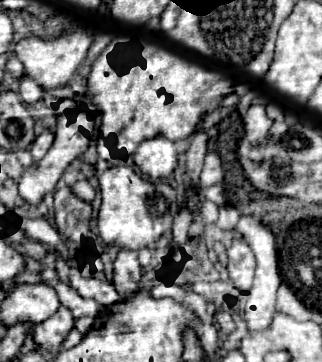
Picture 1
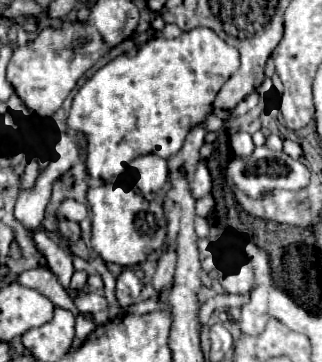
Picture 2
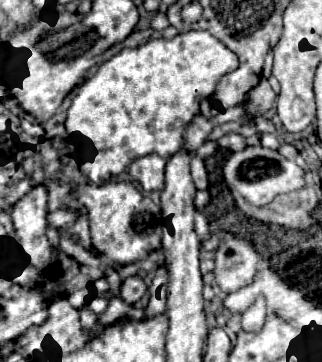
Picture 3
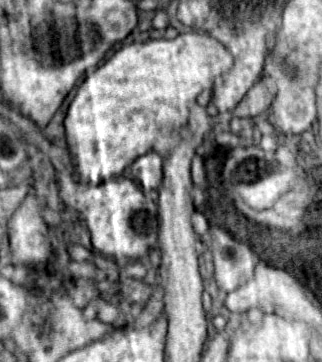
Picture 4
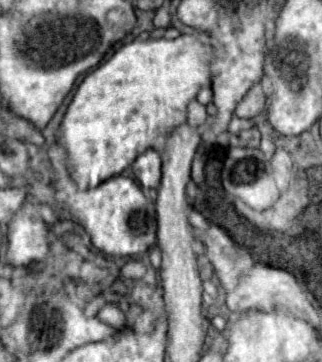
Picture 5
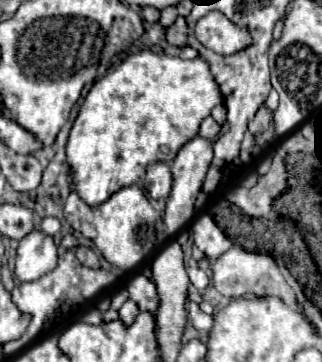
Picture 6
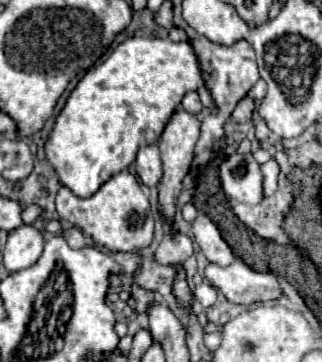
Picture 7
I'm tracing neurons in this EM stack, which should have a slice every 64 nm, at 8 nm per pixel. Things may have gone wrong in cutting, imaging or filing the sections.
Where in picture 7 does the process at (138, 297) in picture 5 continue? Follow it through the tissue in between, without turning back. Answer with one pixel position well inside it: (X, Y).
(167, 330)

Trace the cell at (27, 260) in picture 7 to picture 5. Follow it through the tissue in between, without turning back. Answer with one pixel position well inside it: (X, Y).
(28, 237)

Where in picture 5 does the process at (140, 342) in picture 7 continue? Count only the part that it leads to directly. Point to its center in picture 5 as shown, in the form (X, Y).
(146, 322)

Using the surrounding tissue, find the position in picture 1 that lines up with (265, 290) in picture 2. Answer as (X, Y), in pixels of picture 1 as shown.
(271, 277)

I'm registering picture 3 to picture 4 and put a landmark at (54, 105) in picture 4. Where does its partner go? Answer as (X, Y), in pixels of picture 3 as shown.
(54, 105)

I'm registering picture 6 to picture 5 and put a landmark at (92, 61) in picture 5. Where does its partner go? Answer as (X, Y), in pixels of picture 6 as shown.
(99, 70)

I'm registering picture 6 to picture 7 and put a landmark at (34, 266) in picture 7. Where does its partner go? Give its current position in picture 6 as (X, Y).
(45, 281)

